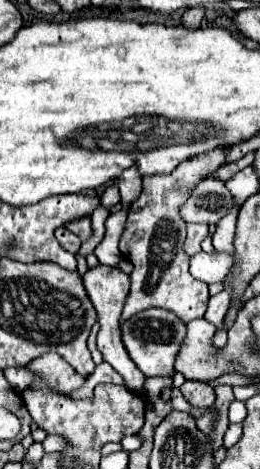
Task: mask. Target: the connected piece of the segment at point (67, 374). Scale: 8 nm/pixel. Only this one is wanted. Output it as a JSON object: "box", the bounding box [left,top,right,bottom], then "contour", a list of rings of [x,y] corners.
{"box":[25,353,85,395],"contour":[[[45,353],[29,361],[25,367],[35,375],[35,381],[29,389],[51,387],[57,393],[67,395],[75,389],[81,389],[85,383],[85,377],[71,369],[71,365],[67,365],[67,361],[63,361],[63,357],[59,357],[57,353]]]}

